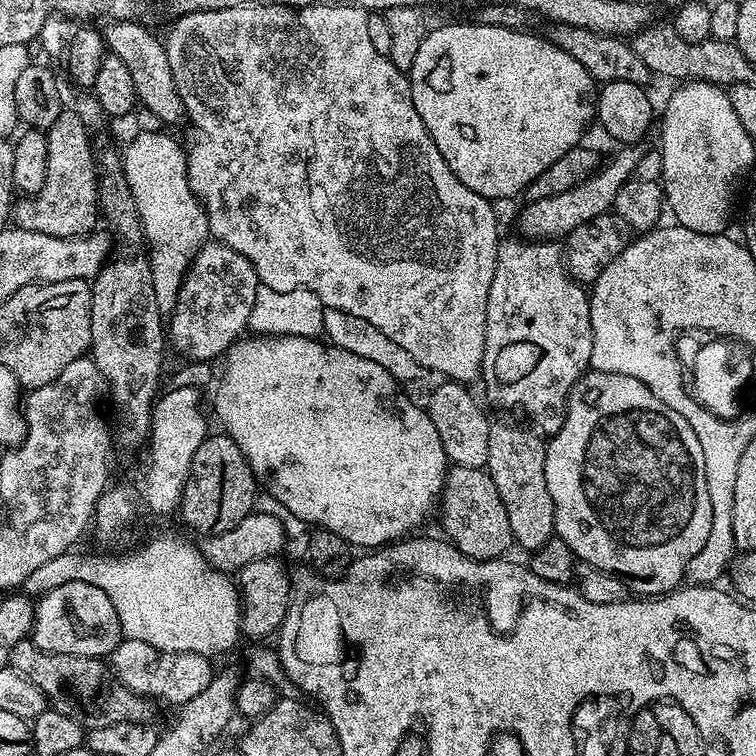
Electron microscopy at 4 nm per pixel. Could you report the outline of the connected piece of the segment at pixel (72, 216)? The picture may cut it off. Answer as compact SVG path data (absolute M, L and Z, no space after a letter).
M61 111L52 128L47 129L48 169L46 182L35 196L20 198L10 213L15 227L51 236L87 236L97 227L98 216L98 160L92 156L88 141L90 129L77 112Z

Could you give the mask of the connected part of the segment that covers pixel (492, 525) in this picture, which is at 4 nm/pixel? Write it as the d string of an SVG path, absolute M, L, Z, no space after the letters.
M452 466L444 478L444 490L438 501L438 516L444 527L443 535L462 554L475 560L499 560L514 541L510 530L510 518L506 518L506 506L498 498L498 486L489 478L484 468Z

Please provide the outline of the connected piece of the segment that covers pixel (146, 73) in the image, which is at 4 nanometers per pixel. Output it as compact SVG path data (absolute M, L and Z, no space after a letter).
M108 22L103 25L102 31L104 34L105 49L111 55L122 58L122 62L126 66L126 70L130 70L130 78L134 78L134 90L136 91L136 99L152 116L157 116L164 124L176 124L179 120L185 119L184 103L174 86L174 76L170 74L169 59L166 58L166 50L164 49L163 39L158 35L155 36L150 29L147 28L147 23L132 22L125 26L120 22Z

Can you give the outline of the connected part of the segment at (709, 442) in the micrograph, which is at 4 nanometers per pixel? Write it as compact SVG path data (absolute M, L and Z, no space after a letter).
M700 404L696 408L696 428L694 434L698 434L698 443L702 446L702 458L708 456L708 467L706 470L706 486L712 484L712 494L710 500L716 500L716 520L710 522L710 534L706 537L706 542L694 558L690 558L686 580L692 586L712 586L717 583L720 575L729 571L737 551L734 542L734 522L732 521L732 511L728 509L728 504L734 506L734 484L732 476L738 478L738 462L742 458L743 452L740 444L732 444L732 428L724 428L724 419L720 419L715 414L710 413Z

